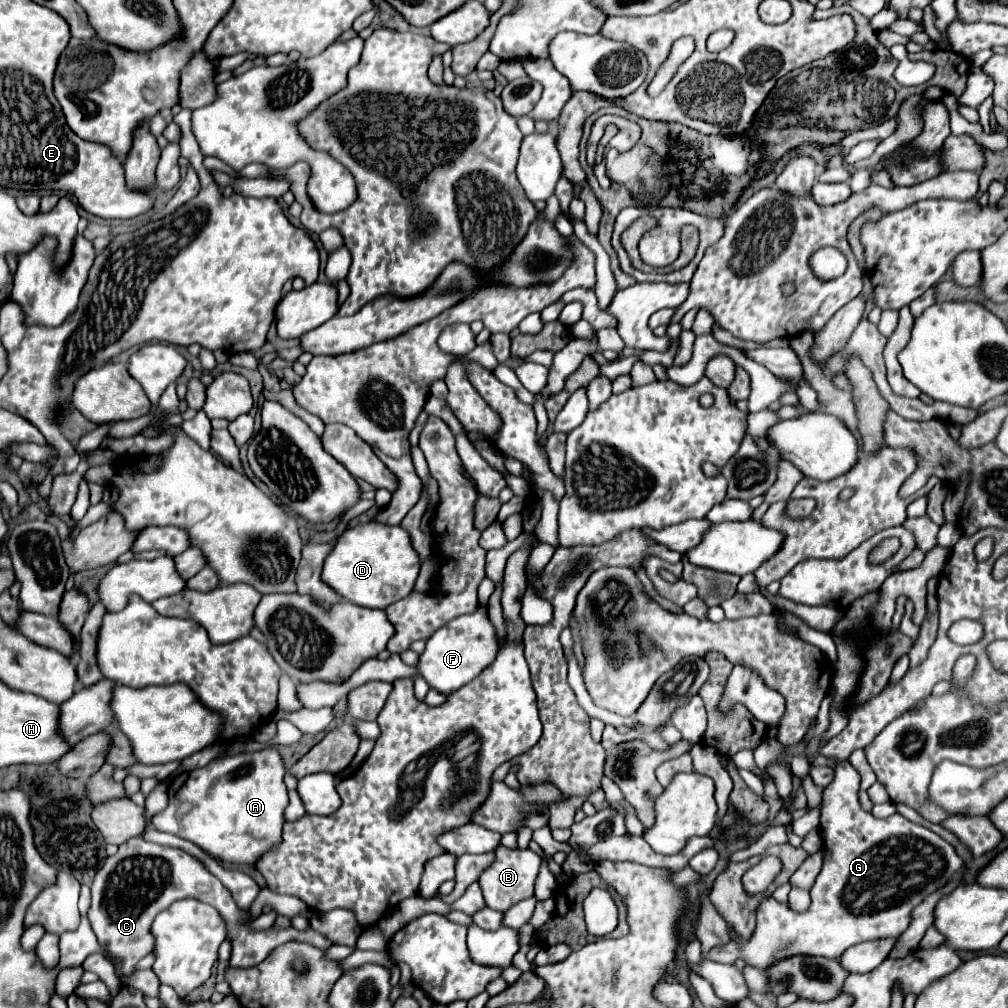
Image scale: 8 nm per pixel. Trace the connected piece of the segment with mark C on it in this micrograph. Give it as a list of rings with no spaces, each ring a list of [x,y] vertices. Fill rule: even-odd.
[[[136,836],[120,844],[118,852],[114,856],[108,856],[104,866],[96,872],[92,886],[92,904],[88,910],[88,918],[100,946],[108,952],[110,958],[118,960],[118,964],[114,966],[118,978],[132,976],[136,964],[144,956],[154,952],[152,946],[156,944],[156,940],[150,932],[150,926],[156,914],[166,910],[172,902],[184,898],[206,902],[220,912],[226,924],[226,938],[232,942],[230,966],[248,968],[260,964],[272,948],[288,940],[304,940],[320,948],[332,946],[332,942],[326,936],[322,936],[312,928],[296,930],[292,926],[290,928],[272,926],[270,930],[254,930],[250,912],[238,908],[230,890],[214,874],[210,874],[196,856],[184,852],[182,848],[164,848]]]

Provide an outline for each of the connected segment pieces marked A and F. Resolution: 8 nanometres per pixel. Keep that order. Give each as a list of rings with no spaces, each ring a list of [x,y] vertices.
[[[274,746],[262,748],[258,752],[242,752],[236,756],[226,756],[212,760],[204,768],[182,772],[168,784],[168,808],[156,814],[150,822],[156,830],[186,838],[208,850],[220,860],[236,864],[254,864],[266,850],[280,842],[280,832],[284,824],[284,808],[288,806],[288,794],[284,786],[286,766],[280,752]]]
[[[480,606],[474,614],[458,616],[456,620],[450,620],[446,626],[438,628],[426,642],[424,652],[420,654],[420,660],[416,664],[418,676],[422,676],[430,688],[434,688],[440,694],[452,694],[470,680],[474,680],[484,666],[488,666],[498,648],[498,638],[492,622],[488,620],[486,608]]]

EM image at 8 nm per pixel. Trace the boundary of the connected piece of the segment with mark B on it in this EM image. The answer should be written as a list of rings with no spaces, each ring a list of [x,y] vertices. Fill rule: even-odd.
[[[498,846],[494,854],[496,854],[494,862],[480,874],[478,882],[480,882],[486,904],[494,910],[506,912],[512,904],[516,904],[524,898],[530,898],[534,894],[534,880],[538,876],[542,858],[536,852],[532,852],[530,848],[526,848],[526,850],[514,848],[512,850],[512,848],[506,848],[506,846]]]

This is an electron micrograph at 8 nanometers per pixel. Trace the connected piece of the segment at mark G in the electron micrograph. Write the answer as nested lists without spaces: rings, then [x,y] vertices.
[[[848,760],[840,762],[834,772],[832,784],[824,790],[820,816],[828,854],[822,872],[810,888],[810,908],[794,912],[788,904],[774,900],[774,896],[764,896],[756,912],[754,934],[744,942],[716,948],[706,958],[724,964],[744,960],[748,966],[766,972],[790,956],[840,958],[852,944],[898,938],[910,924],[912,908],[928,894],[944,888],[962,868],[964,862],[954,846],[926,826],[914,824],[900,814],[878,820],[864,812],[858,804],[860,774]]]

